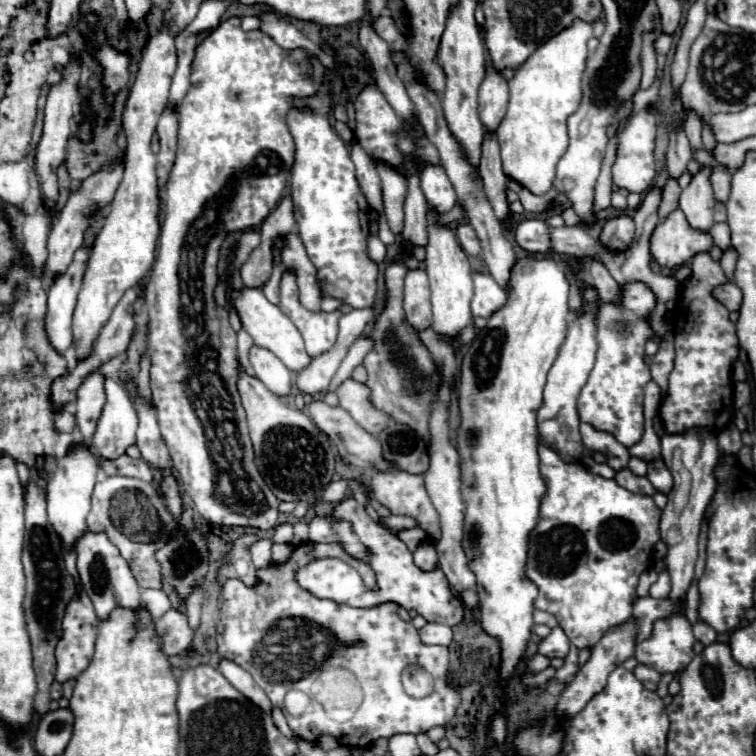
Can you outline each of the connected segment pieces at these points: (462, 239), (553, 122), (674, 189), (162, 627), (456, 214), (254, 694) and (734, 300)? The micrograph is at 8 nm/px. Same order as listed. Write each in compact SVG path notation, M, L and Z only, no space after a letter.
M458 226L456 236L458 236L458 242L460 242L460 246L464 248L464 252L468 256L478 256L480 254L482 246L480 246L480 242L478 242L476 232L472 230L472 226Z
M576 18L568 30L562 30L560 34L552 36L544 46L540 46L514 74L514 78L508 82L510 88L510 104L508 112L496 130L496 138L500 142L500 154L502 154L502 168L506 176L518 180L524 188L528 188L534 194L544 194L552 188L554 176L556 176L556 164L562 158L562 154L568 148L568 114L576 112L576 106L580 106L580 94L582 94L582 74L584 74L584 62L588 58L588 40L592 38L592 24Z
M670 178L662 190L662 202L660 202L660 208L658 208L658 218L664 220L672 210L678 208L678 198L680 198L680 186L678 186L678 180Z
M172 608L156 620L156 632L164 642L164 652L168 656L176 656L188 650L196 630L188 624L188 616L184 612Z
M457 203L450 212L440 215L440 220L438 220L438 224L440 224L441 226L442 224L448 224L448 222L458 221L462 219L464 215L464 208Z
M222 660L220 666L218 666L218 670L226 676L226 680L228 680L238 692L242 692L248 700L252 700L252 704L256 704L258 708L262 708L266 714L272 712L272 702L270 702L270 698L266 696L266 692L254 682L254 678L252 678L246 670L242 670L238 664L234 664L234 662L230 662L230 660Z
M732 282L718 286L718 288L714 290L714 296L716 296L730 312L734 312L734 310L740 308L742 294L740 294L740 288L738 288L736 284L732 284Z

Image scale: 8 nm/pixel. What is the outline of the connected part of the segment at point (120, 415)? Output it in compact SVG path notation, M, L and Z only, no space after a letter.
M106 378L106 406L98 420L98 428L92 440L92 450L104 458L118 458L128 446L136 444L136 410L124 390L112 378Z

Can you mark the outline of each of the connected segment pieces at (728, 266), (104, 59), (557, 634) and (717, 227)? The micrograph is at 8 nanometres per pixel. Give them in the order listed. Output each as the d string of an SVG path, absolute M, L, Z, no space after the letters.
M730 246L730 248L724 252L724 256L720 258L720 264L722 264L722 268L724 268L724 272L726 272L726 276L728 276L730 280L732 280L732 276L734 276L736 262L738 262L738 252Z
M100 46L94 50L94 58L98 58L104 66L104 84L106 84L106 100L112 102L114 94L128 84L128 66L130 58L126 54L116 52L114 48Z
M558 626L550 632L548 638L542 640L540 644L540 654L546 654L550 658L566 658L568 656L568 650L570 650L570 642L568 642L568 636L564 634L564 630Z
M716 222L710 230L712 238L714 238L714 244L720 246L722 250L726 250L730 246L730 230L728 230L728 224L726 222Z

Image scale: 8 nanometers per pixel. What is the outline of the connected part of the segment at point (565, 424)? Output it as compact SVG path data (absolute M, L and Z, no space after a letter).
M594 288L584 290L584 316L570 316L568 320L568 334L566 342L560 348L560 354L548 374L548 384L544 388L544 404L538 412L538 428L542 442L556 448L564 458L568 460L582 460L584 444L578 434L580 416L576 410L578 394L582 386L588 380L588 374L594 366L594 354L596 354L596 324L594 324L594 306L598 302L598 292Z

